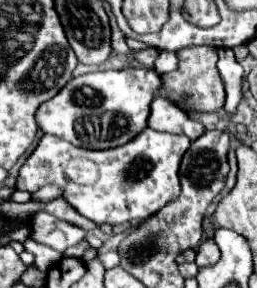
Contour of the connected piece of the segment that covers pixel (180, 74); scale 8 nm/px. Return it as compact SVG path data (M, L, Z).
M189 46L177 50L179 66L173 72L161 74L159 94L169 98L175 106L189 112L205 112L205 106L223 106L225 104L225 82L215 66L217 50L211 46Z

